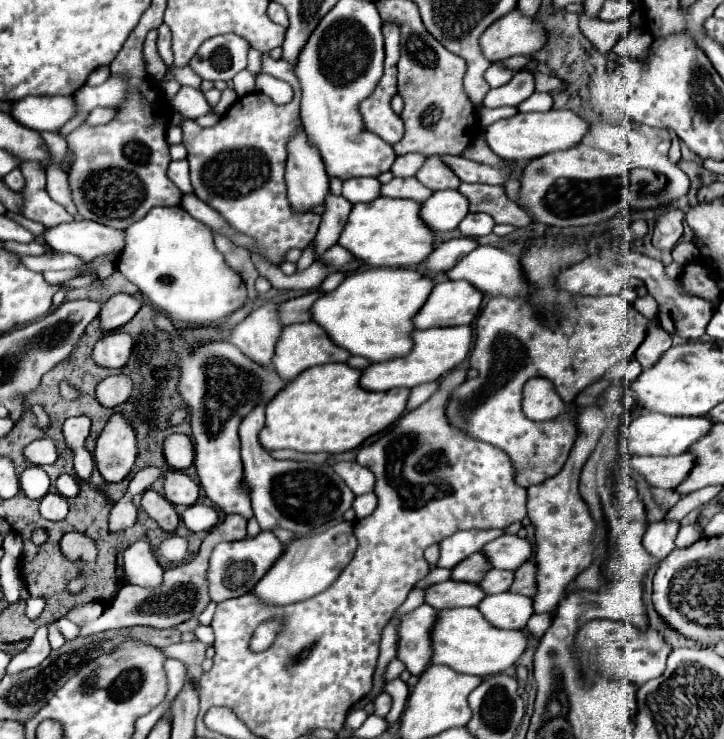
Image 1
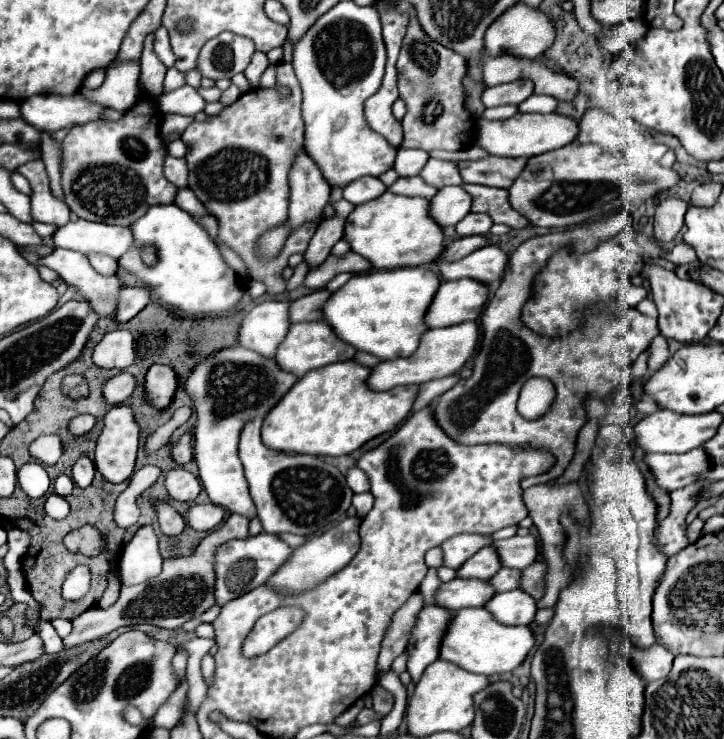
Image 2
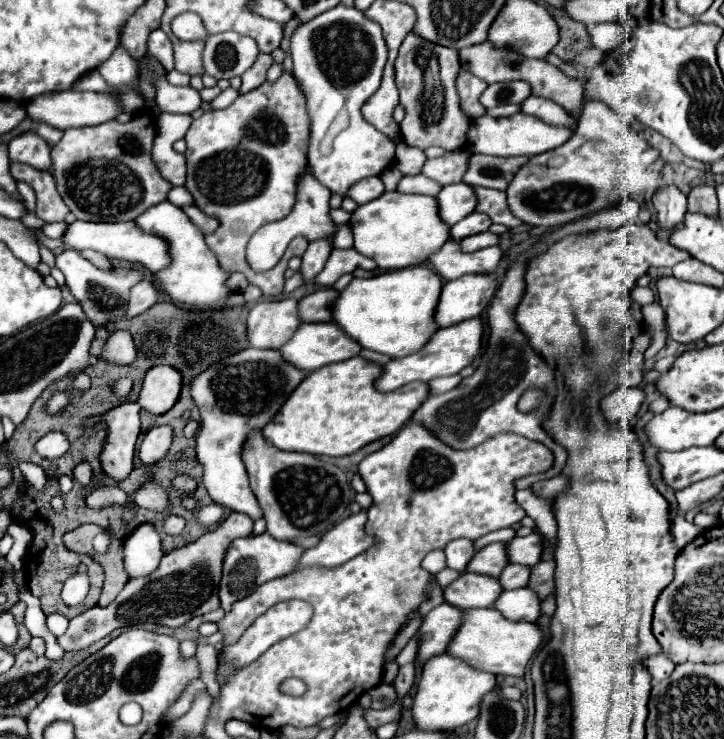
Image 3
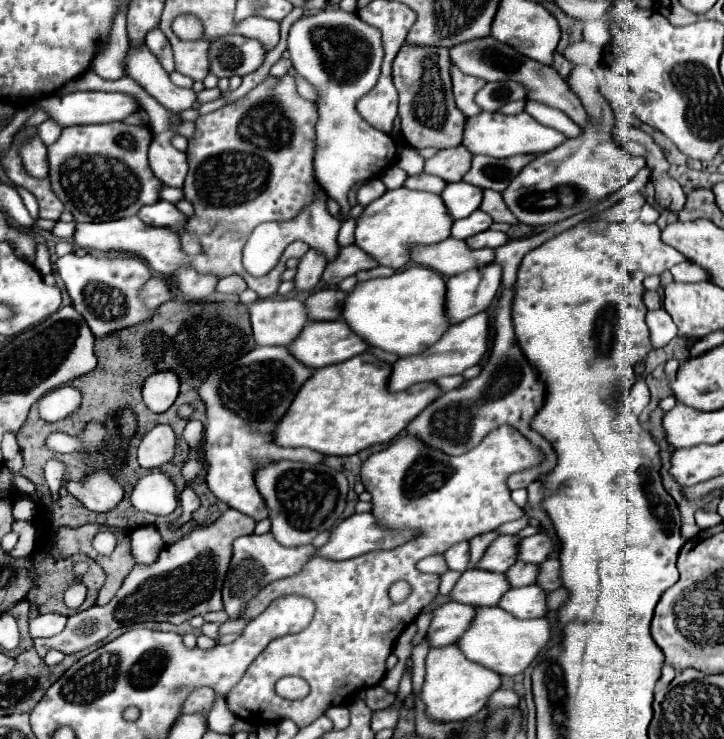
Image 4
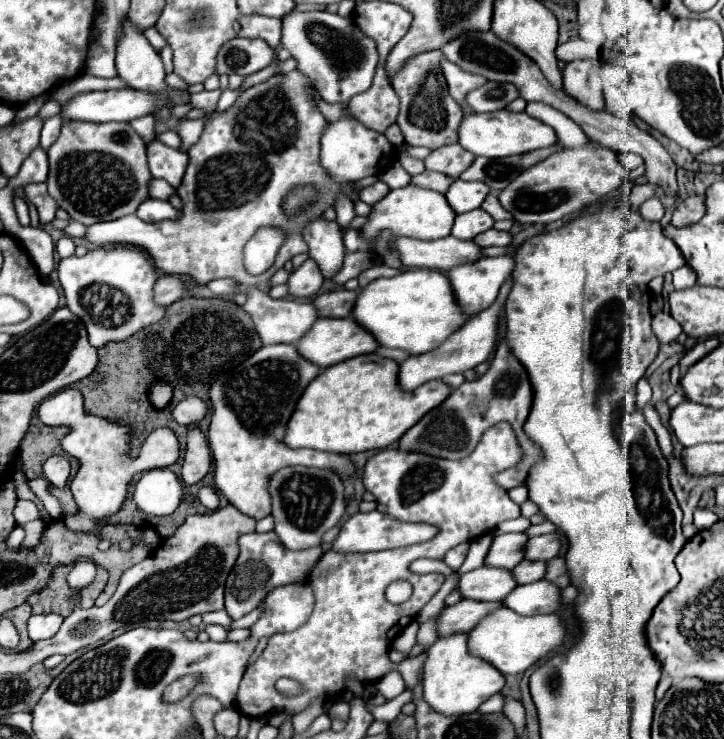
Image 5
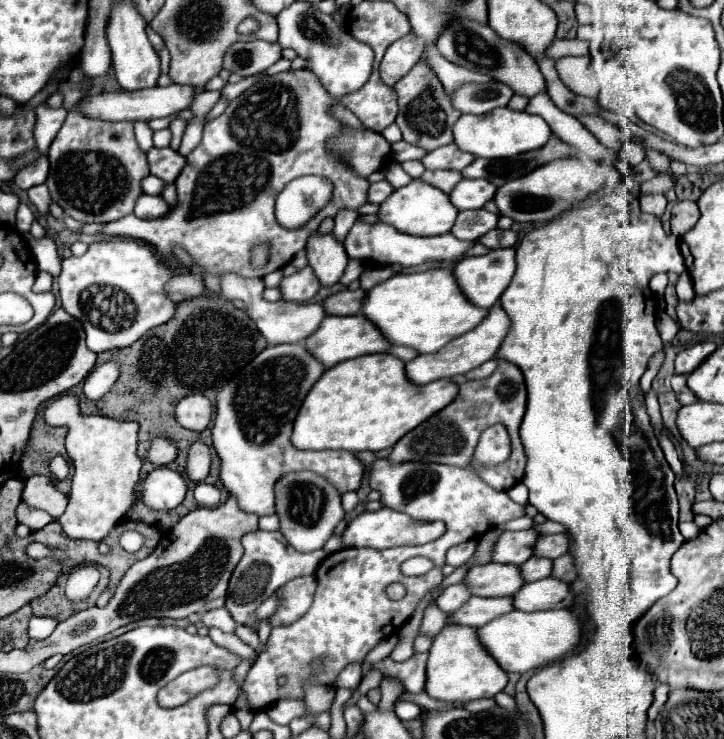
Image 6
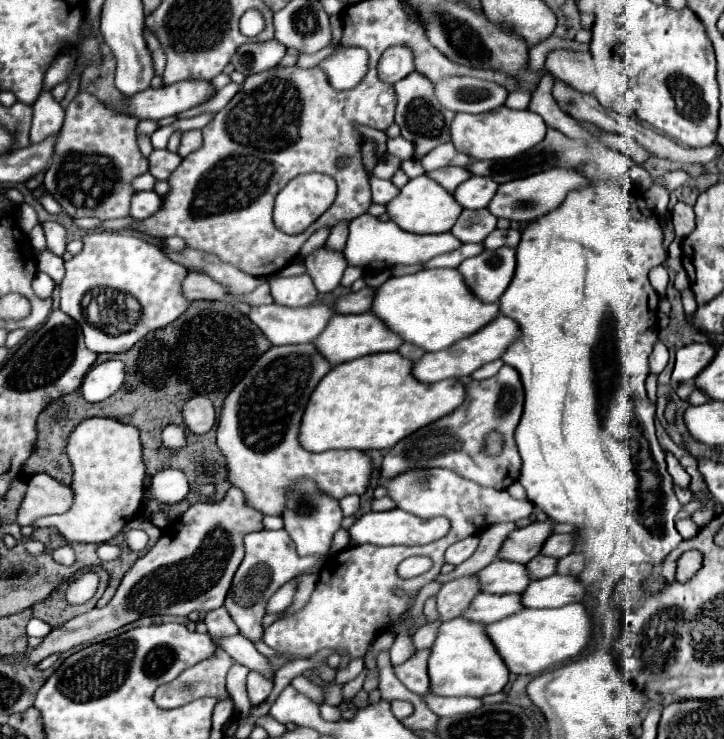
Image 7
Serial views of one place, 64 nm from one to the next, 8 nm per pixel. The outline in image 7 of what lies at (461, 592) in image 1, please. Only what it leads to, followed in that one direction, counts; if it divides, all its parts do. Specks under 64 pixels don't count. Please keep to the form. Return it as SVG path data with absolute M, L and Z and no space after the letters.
M494 560L476 576L480 576L480 592L488 594L520 594L532 582L524 564L508 560Z

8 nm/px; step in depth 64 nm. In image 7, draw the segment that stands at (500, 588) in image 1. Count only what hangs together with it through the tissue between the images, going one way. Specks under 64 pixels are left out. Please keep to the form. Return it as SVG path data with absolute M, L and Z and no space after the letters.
M538 554L526 564L526 568L534 580L540 580L540 578L552 576L556 572L556 562L558 562L556 558L548 558L548 556Z

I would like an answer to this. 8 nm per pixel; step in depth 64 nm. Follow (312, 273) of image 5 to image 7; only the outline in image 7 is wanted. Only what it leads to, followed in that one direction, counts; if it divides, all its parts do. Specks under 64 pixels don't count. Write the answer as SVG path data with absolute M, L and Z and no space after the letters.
M306 272L300 274L298 278L274 276L274 280L270 280L270 288L272 288L274 302L278 302L282 306L294 306L294 308L310 306L318 294L312 278Z

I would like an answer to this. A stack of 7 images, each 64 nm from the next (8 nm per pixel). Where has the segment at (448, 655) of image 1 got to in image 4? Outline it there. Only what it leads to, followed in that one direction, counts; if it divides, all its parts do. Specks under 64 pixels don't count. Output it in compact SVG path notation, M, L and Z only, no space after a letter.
M498 606L478 608L472 624L464 632L464 636L460 636L458 648L464 652L468 660L490 668L500 676L516 676L528 668L528 664L536 658L536 654L548 644L550 636L552 630L546 618L518 620Z

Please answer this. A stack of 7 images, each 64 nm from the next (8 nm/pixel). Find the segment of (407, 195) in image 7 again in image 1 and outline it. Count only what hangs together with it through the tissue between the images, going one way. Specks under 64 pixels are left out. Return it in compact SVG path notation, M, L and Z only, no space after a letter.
M376 198L368 204L352 206L338 244L350 250L368 266L418 266L432 252L432 232L418 216L420 204L404 198Z

